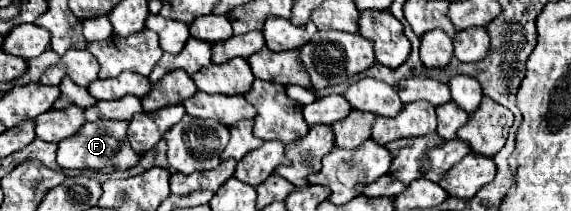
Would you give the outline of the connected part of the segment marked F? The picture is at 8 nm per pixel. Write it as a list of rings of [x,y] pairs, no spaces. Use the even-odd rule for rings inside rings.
[[[97,120],[87,122],[75,136],[59,142],[57,150],[57,164],[61,168],[87,168],[93,172],[115,172],[115,170],[129,170],[139,162],[139,154],[131,148],[127,140],[127,126],[129,122],[117,120]]]

